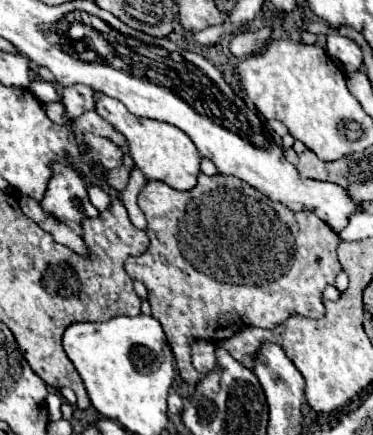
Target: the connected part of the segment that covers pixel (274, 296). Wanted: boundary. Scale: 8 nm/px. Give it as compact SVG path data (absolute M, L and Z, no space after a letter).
M198 175L198 183L194 189L190 191L176 191L172 187L168 187L166 183L162 181L148 181L148 185L140 191L138 195L138 207L142 209L142 213L146 215L148 219L148 237L150 237L150 247L144 255L140 257L130 257L126 261L126 273L132 277L132 279L138 279L144 283L144 287L148 289L148 301L152 305L152 315L162 323L166 335L168 335L168 341L172 345L172 351L174 351L174 357L176 357L176 365L178 365L178 373L182 377L184 383L188 385L198 385L200 381L200 375L196 373L196 369L192 367L190 363L190 343L194 339L206 339L206 341L220 341L220 339L228 339L232 337L234 333L238 333L244 325L254 325L254 327L262 327L262 329L274 329L276 325L280 325L280 321L286 321L288 317L292 315L302 315L302 317L312 317L312 319L320 319L324 317L324 305L322 305L322 291L326 285L334 283L336 275L342 271L340 267L340 261L336 257L336 247L338 247L338 235L324 223L320 221L314 213L310 211L300 211L300 213L294 213L290 211L286 205L282 203L274 203L270 201L268 197L264 197L260 191L252 189L250 185L242 183L240 179L236 177L226 177L226 175L214 175L214 177L208 177L208 175Z

